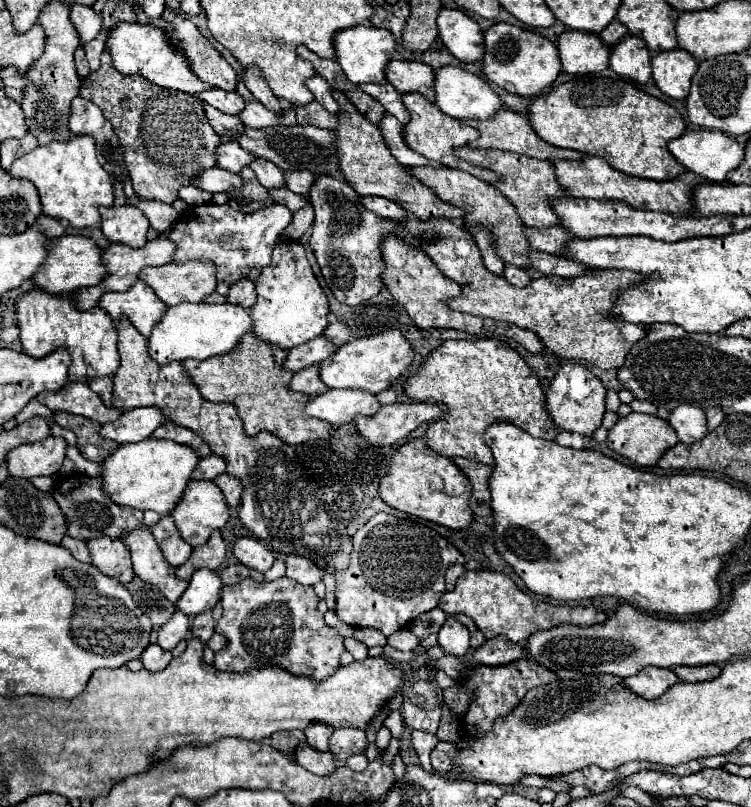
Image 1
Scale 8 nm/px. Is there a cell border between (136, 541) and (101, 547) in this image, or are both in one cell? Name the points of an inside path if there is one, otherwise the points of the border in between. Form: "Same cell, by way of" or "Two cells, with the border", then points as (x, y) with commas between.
Two cells, with the border (122, 539), (124, 541), (124, 544), (126, 544), (128, 550), (130, 551), (135, 576)

